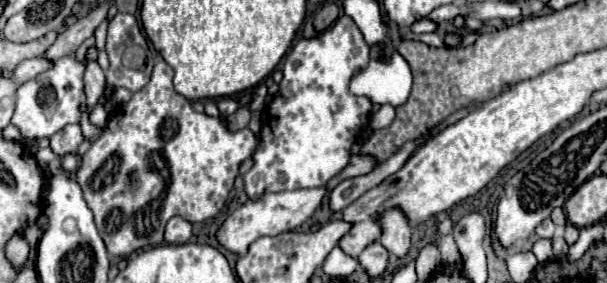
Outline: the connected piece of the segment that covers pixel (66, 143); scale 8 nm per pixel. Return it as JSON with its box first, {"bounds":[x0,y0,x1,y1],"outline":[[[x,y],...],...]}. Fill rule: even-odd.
{"bounds":[50,124,84,156],"outline":[[[72,124],[72,126],[66,126],[64,130],[56,132],[50,138],[50,148],[58,156],[66,156],[66,154],[74,154],[82,142],[84,142],[84,136],[82,136],[80,126]]]}

